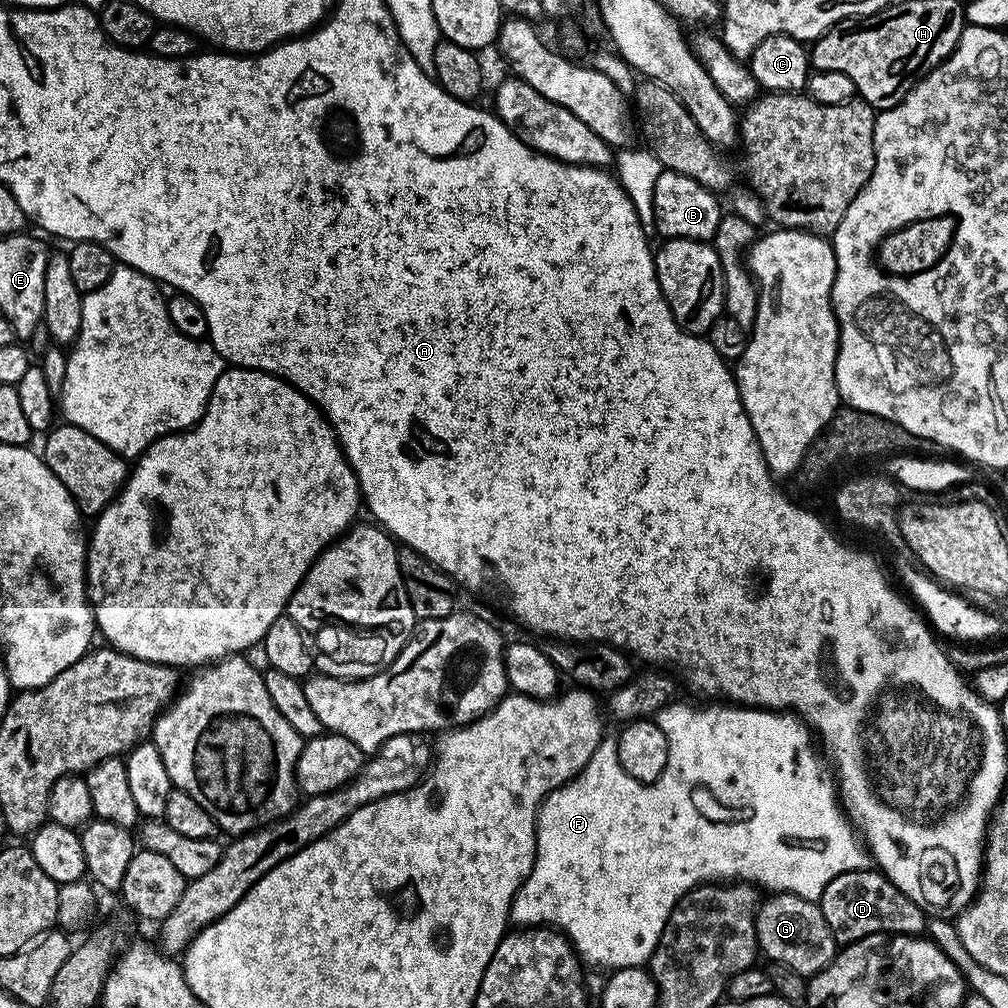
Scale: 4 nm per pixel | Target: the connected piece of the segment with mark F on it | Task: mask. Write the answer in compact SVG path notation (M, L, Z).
M704 702L704 705L680 703L668 704L654 717L669 742L669 758L661 776L653 784L643 784L631 777L619 764L616 740L605 738L600 741L598 750L594 750L590 762L586 762L583 770L569 784L550 793L540 805L536 814L536 861L524 880L524 885L512 899L510 920L513 925L547 926L563 932L575 948L576 955L584 962L648 962L662 938L662 930L674 906L692 888L713 882L743 882L761 889L769 888L767 891L772 894L789 892L798 898L819 901L822 890L826 890L828 883L838 878L838 874L857 872L859 868L869 867L869 853L838 803L838 788L826 767L825 757L814 739L812 729L801 717L788 710L749 708L731 702Z

